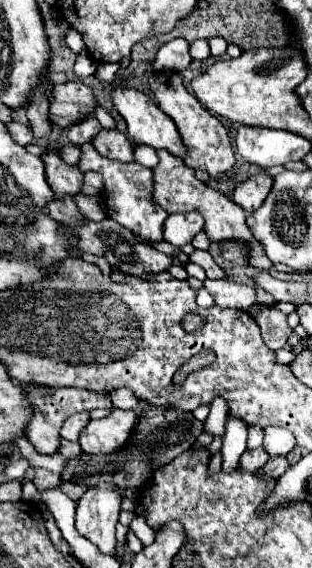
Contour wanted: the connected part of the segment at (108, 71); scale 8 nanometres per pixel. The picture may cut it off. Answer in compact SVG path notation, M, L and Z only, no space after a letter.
M99 63L95 75L100 82L111 84L114 81L115 75L119 69L119 63Z

